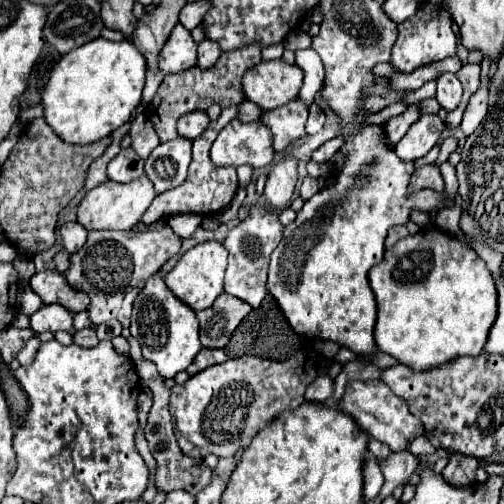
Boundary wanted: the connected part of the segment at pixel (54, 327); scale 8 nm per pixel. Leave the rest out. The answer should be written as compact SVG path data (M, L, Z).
M50 304L50 306L42 306L32 318L30 318L30 326L34 328L34 332L58 332L64 330L68 334L74 334L74 316L70 310L66 310L60 304Z

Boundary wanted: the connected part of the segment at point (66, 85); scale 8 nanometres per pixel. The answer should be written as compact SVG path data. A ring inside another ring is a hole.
M102 36L90 40L90 44L62 56L54 66L42 92L44 118L62 140L72 144L90 144L110 136L130 120L140 104L146 72L146 58L132 40L112 42Z

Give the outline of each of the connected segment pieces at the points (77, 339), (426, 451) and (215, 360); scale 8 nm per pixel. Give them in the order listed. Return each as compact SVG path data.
M84 328L84 330L78 330L74 334L74 344L82 346L82 348L90 348L90 346L96 346L100 340L96 336L96 332L92 328Z
M422 436L422 438L414 440L414 444L412 444L408 450L410 450L414 456L420 456L420 458L436 454L436 446L434 446L426 436Z
M202 348L198 352L198 356L194 358L194 362L190 364L190 368L186 368L186 372L190 376L194 376L196 372L208 368L208 366L214 366L214 364L220 364L226 360L226 352L224 350L212 350L212 348Z

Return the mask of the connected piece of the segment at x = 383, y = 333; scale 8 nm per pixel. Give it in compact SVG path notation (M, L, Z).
M424 228L386 248L382 262L370 270L368 278L378 304L374 340L382 352L414 372L428 372L460 356L482 354L498 316L498 290L490 270L474 250L470 252L470 248L464 248L456 238L438 228Z

